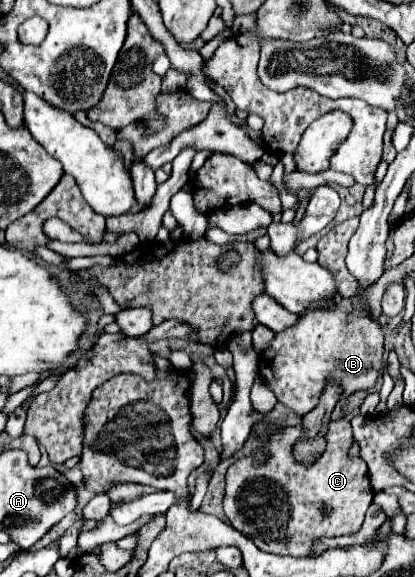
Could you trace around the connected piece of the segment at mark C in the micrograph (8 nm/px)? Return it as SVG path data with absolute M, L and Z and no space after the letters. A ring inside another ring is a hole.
M348 419L332 421L328 425L326 451L312 467L304 467L292 457L292 445L302 435L302 427L284 427L276 431L256 425L256 429L262 435L268 433L264 449L270 451L270 459L262 467L254 467L254 455L242 457L234 461L226 473L224 513L242 535L254 539L254 545L260 551L308 557L314 539L352 535L362 527L374 491L370 487L366 463L358 457L348 457L348 451L354 445Z

